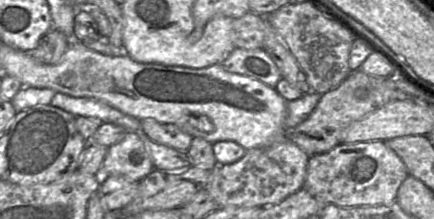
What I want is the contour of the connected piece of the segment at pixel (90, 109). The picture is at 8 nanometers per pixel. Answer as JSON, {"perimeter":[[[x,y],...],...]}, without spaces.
{"perimeter":[[[57,92],[50,104],[74,116],[95,117],[99,118],[103,123],[113,123],[123,126],[128,131],[134,131],[138,134],[143,133],[141,131],[141,120],[95,98],[73,97]]]}

